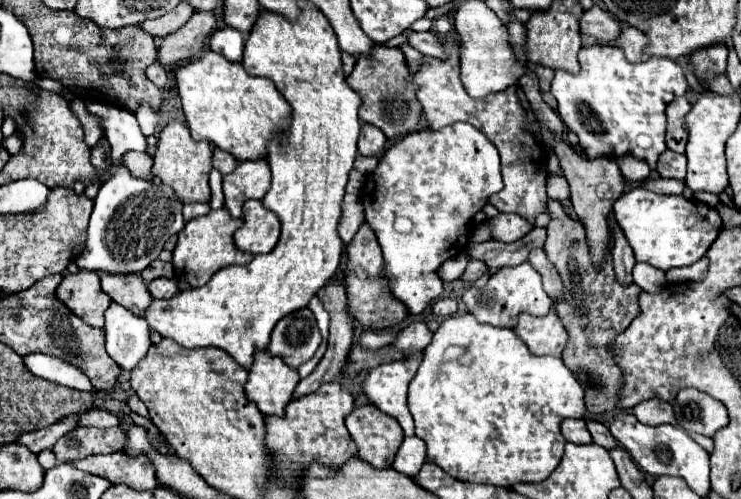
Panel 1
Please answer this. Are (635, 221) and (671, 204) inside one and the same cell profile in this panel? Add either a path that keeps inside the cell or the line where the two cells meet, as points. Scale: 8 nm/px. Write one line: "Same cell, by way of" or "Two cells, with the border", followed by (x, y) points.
Same cell, by way of (653, 214)

